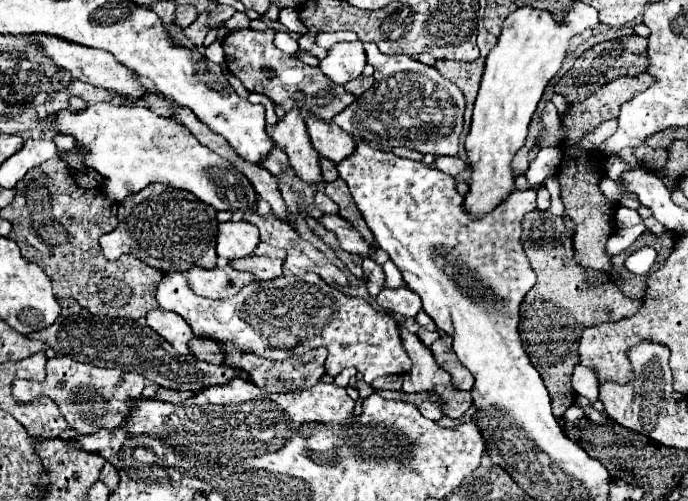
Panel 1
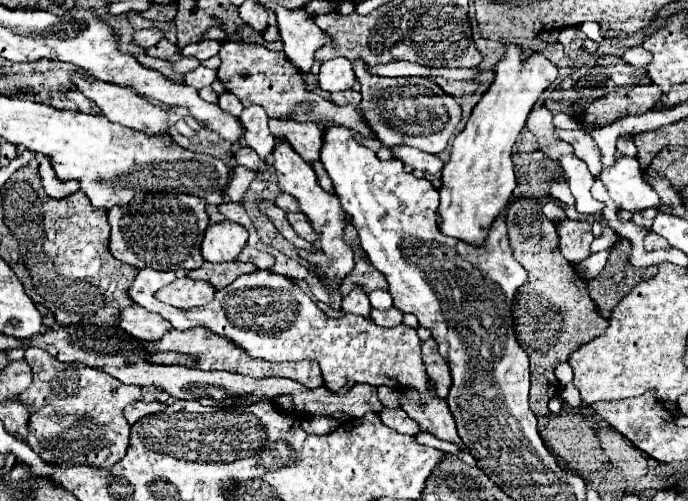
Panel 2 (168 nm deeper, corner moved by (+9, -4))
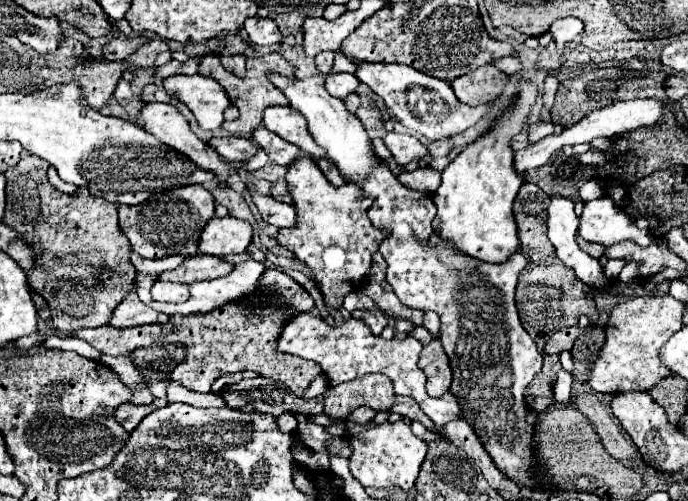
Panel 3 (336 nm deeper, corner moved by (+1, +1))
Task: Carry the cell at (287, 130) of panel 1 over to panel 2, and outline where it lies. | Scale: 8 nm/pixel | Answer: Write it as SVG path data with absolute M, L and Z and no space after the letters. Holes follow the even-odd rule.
M277 140L271 156L273 156L273 166L275 166L275 172L279 178L279 188L285 194L291 194L299 200L301 212L307 214L309 222L313 222L313 228L319 234L319 240L313 244L315 252L299 250L299 256L303 256L305 260L309 260L311 264L315 264L327 272L327 282L325 282L327 288L339 286L341 278L345 278L353 270L353 264L355 264L353 250L343 242L343 226L345 226L347 214L339 206L339 198L335 198L333 192L325 192L319 186L311 164L303 162L303 158L299 158L299 154L295 154L295 150L287 144L287 140Z

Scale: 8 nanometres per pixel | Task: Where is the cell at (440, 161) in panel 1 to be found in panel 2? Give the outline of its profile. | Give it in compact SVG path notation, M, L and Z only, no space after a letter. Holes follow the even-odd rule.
M409 146L393 148L393 156L399 158L401 162L409 164L411 168L423 170L425 174L441 174L441 170L445 166L439 156L431 156L427 152L421 152L421 150L415 150L415 148L409 148Z

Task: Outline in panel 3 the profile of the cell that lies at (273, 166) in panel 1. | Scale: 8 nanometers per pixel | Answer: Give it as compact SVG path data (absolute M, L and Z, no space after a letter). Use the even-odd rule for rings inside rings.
M229 135L229 137L211 137L207 141L225 161L229 163L237 163L237 161L249 161L255 153L257 153L257 147L245 139L245 137L235 137L235 135Z

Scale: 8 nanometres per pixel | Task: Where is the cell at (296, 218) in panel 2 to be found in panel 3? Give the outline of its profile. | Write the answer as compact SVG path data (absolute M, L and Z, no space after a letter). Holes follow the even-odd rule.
M251 189L251 199L253 199L253 203L257 205L261 217L267 223L271 223L275 227L291 227L295 223L295 209L293 209L293 205L279 203L273 197L263 195L259 191L253 191L253 189Z

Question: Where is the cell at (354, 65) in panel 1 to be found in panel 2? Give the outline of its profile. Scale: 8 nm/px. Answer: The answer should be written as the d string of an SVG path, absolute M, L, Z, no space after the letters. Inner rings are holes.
M333 58L321 64L319 88L325 92L349 90L355 84L355 70L347 58Z

